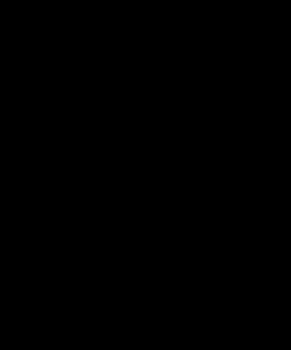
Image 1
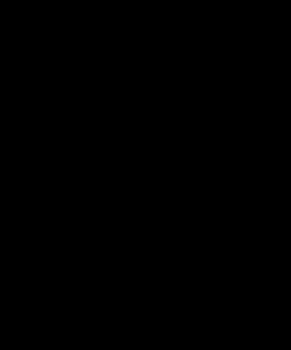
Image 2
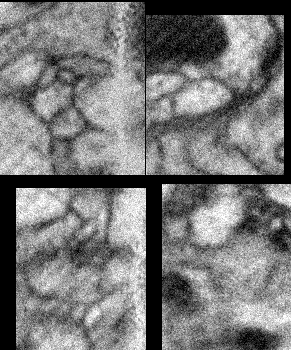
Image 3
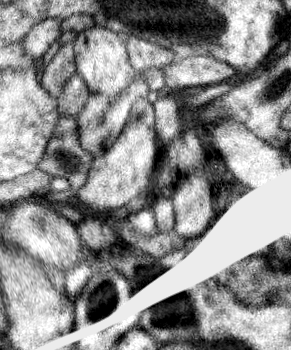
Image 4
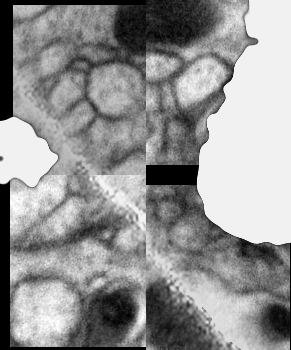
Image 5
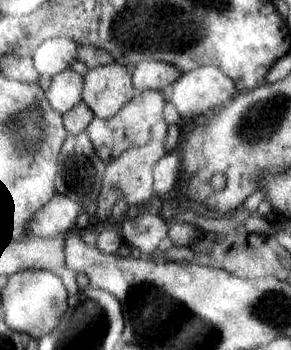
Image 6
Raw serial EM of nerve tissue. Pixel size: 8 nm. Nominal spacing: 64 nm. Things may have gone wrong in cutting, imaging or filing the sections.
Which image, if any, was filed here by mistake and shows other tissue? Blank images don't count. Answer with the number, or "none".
none

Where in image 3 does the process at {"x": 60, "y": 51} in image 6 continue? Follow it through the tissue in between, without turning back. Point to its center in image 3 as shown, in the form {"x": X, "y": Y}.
{"x": 27, "y": 71}

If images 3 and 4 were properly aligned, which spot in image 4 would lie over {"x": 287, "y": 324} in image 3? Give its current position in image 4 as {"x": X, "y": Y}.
{"x": 277, "y": 334}

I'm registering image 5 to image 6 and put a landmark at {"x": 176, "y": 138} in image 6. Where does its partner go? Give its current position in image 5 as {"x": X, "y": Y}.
{"x": 175, "y": 131}

